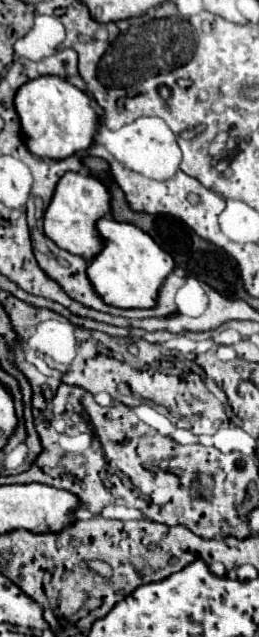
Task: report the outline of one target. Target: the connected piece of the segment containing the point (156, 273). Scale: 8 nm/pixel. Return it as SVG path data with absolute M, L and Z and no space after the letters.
M103 217L97 223L101 237L105 239L103 251L93 257L87 267L89 281L101 299L113 307L125 309L147 309L155 307L155 295L159 295L159 287L163 287L167 275L175 269L175 261L167 251L163 251L151 235L133 223L121 223L111 217Z

